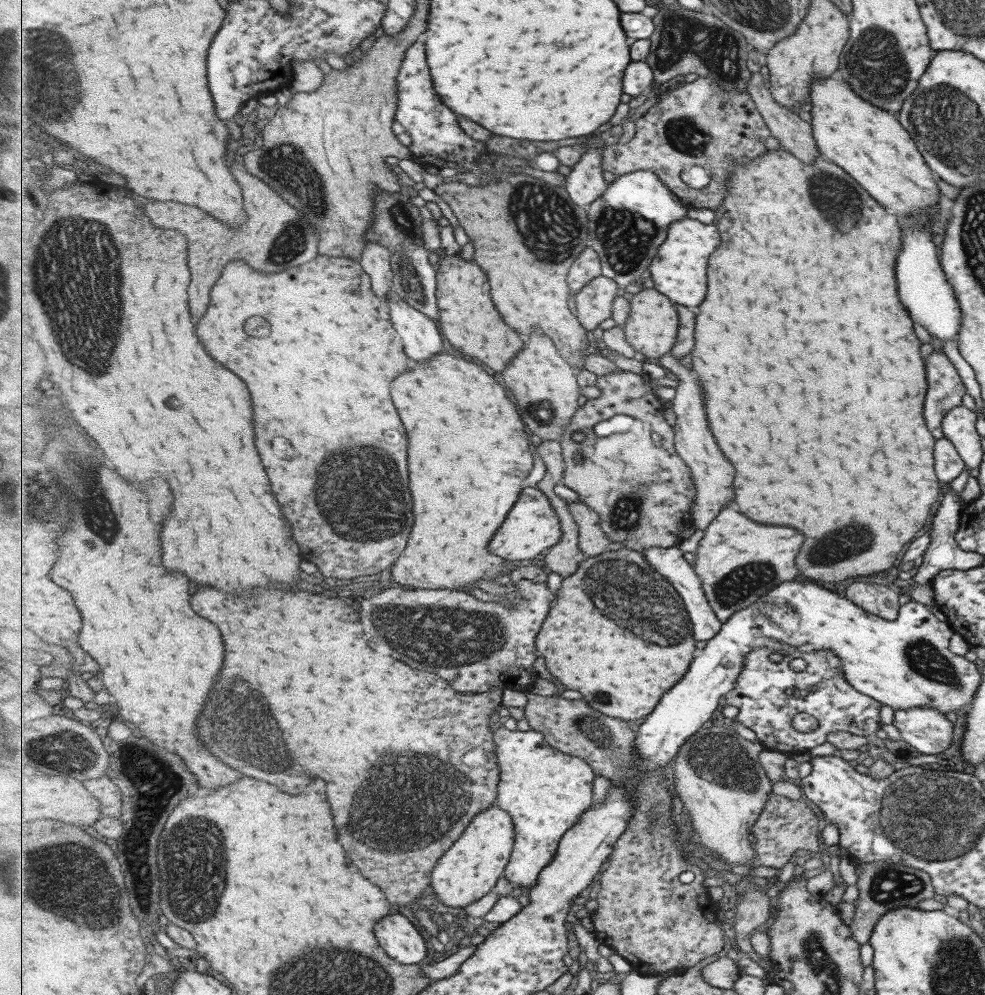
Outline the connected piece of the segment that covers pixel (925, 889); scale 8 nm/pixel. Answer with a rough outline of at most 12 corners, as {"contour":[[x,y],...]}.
{"contour":[[854,864],[848,925],[859,945],[888,910],[934,899],[929,875],[899,864]]}

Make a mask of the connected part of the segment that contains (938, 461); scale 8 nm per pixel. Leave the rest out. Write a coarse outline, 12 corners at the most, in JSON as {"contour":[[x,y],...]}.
{"contour":[[935,440],[933,460],[939,482],[951,483],[963,472],[951,441]]}

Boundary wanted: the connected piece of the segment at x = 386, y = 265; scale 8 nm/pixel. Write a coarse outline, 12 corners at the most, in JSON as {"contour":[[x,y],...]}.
{"contour":[[367,241],[360,263],[385,302],[393,293],[391,250]]}

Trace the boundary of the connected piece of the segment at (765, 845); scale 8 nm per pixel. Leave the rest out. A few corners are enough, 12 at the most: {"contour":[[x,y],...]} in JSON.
{"contour":[[771,794],[753,826],[753,865],[817,850],[817,816]]}

